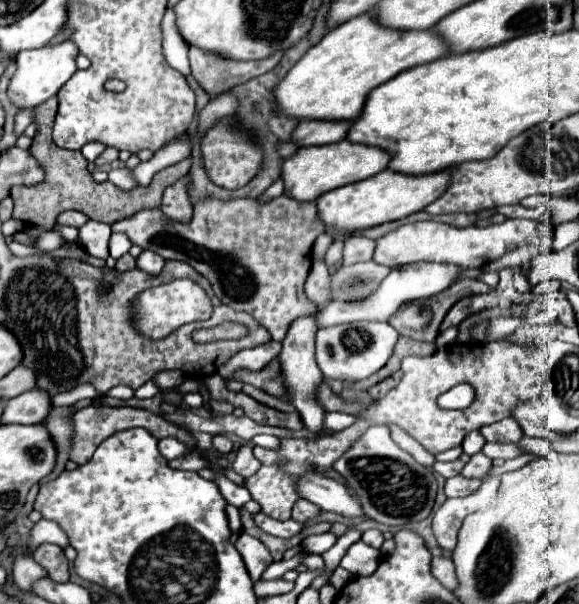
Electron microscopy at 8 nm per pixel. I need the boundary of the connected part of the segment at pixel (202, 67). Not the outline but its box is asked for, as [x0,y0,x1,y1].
[190,46,284,96]

